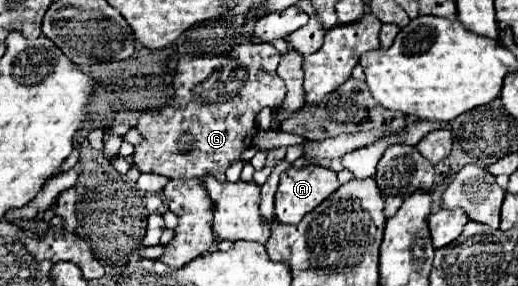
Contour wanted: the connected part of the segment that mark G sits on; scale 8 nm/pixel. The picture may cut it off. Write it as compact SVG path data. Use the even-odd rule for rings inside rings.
M271 43L237 45L227 55L181 57L175 73L175 99L167 111L143 115L137 123L137 131L145 137L133 153L137 169L169 179L203 177L209 171L223 183L225 171L251 147L259 111L283 103L283 79L277 75L279 59L281 55ZM181 135L193 137L189 151L181 151Z

